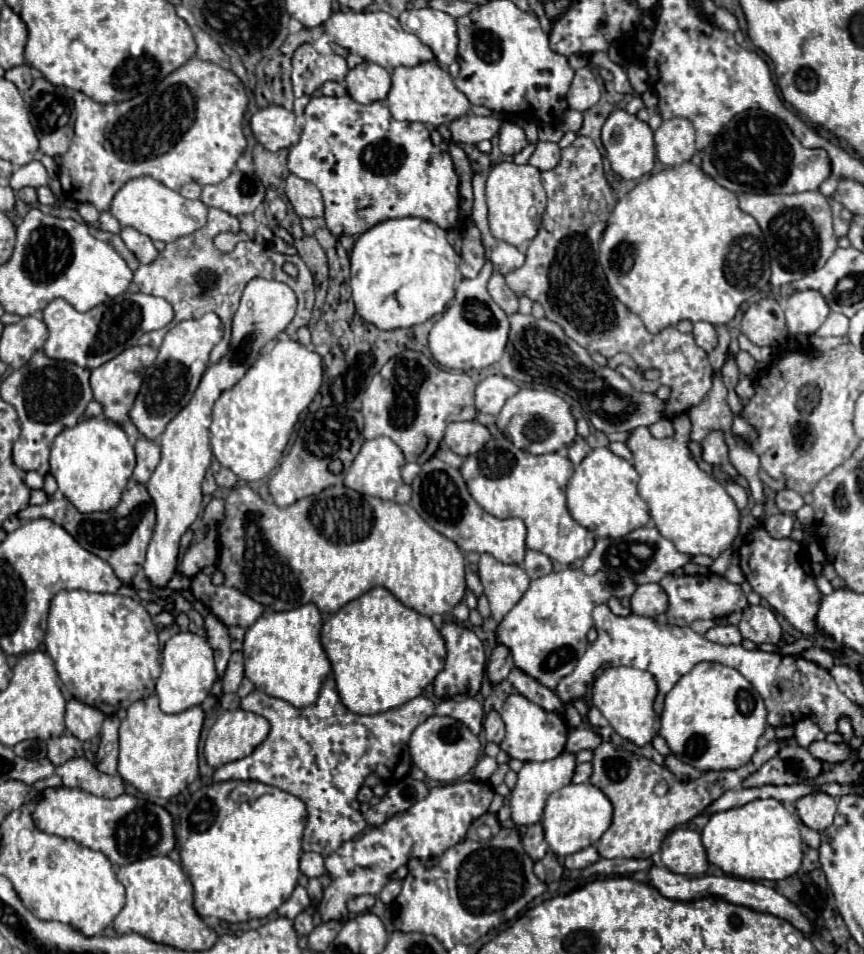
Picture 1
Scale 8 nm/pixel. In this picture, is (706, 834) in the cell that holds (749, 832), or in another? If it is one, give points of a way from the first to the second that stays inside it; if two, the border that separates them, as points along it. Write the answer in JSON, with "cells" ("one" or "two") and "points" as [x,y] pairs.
{"cells":"one","points":[[738,820],[712,825]]}

